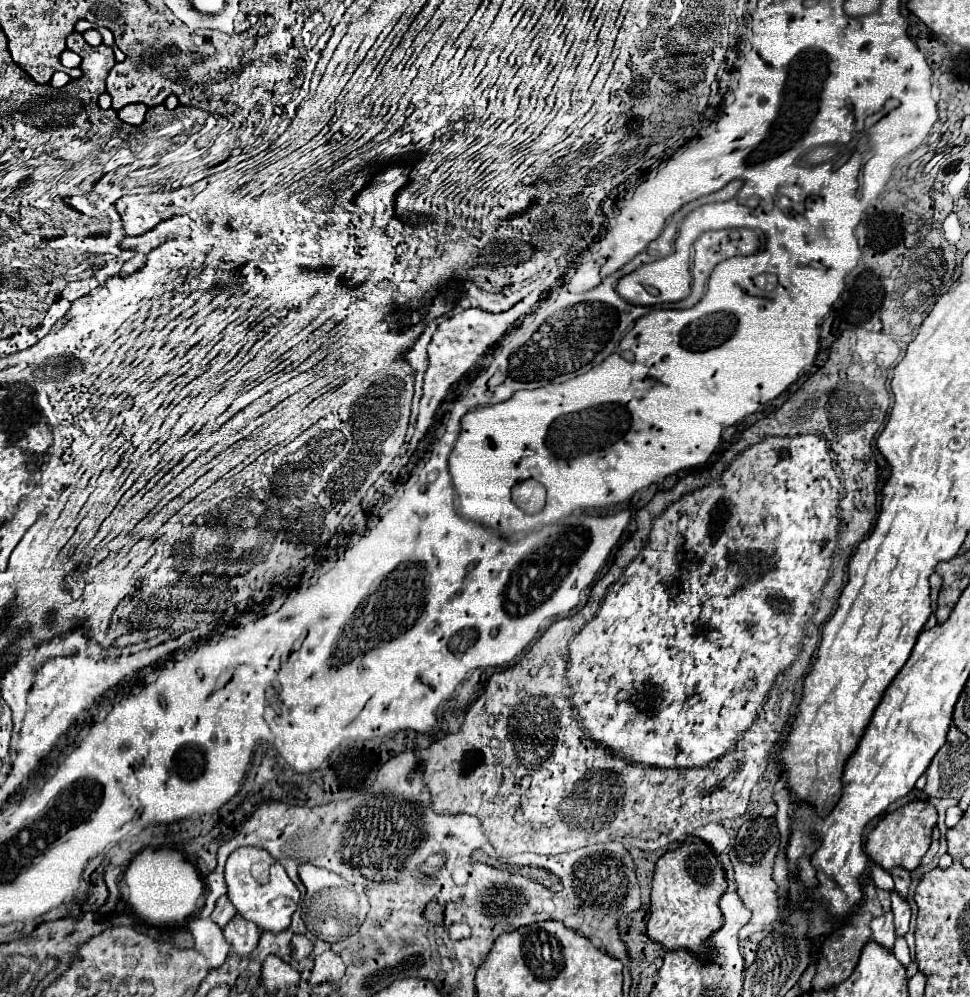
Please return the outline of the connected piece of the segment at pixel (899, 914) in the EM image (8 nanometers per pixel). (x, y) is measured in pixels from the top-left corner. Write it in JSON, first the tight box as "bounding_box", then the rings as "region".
{"bounding_box":[891,891,911,935],"region":[[[891,891],[891,907],[895,913],[895,931],[897,935],[905,935],[911,921],[911,907],[907,899],[903,899],[897,891]]]}

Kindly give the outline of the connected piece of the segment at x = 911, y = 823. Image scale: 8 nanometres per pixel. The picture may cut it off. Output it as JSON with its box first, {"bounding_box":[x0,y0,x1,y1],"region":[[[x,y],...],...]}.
{"bounding_box":[865,801,937,871],"region":[[[911,801],[903,807],[899,807],[893,813],[887,813],[877,827],[869,833],[867,843],[865,843],[865,853],[869,855],[869,859],[877,865],[881,865],[883,869],[891,871],[893,867],[901,865],[909,871],[917,869],[921,863],[921,857],[927,853],[929,845],[931,845],[931,831],[937,825],[937,809],[927,803],[927,801]]]}

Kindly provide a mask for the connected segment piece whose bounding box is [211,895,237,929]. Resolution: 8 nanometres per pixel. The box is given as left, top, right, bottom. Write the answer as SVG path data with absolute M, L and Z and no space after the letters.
M223 895L223 897L219 897L217 899L217 905L215 905L215 909L213 909L213 913L211 913L211 919L223 929L233 917L235 917L235 907L231 907L231 901Z

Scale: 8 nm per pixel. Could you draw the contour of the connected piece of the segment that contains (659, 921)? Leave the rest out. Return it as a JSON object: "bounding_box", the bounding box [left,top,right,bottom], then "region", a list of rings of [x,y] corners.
{"bounding_box":[647,839,727,955],"region":[[[703,839],[683,843],[675,851],[667,851],[655,867],[651,917],[647,935],[667,949],[689,949],[697,955],[707,955],[707,937],[723,925],[719,899],[727,891],[725,869],[719,863],[713,847]]]}

